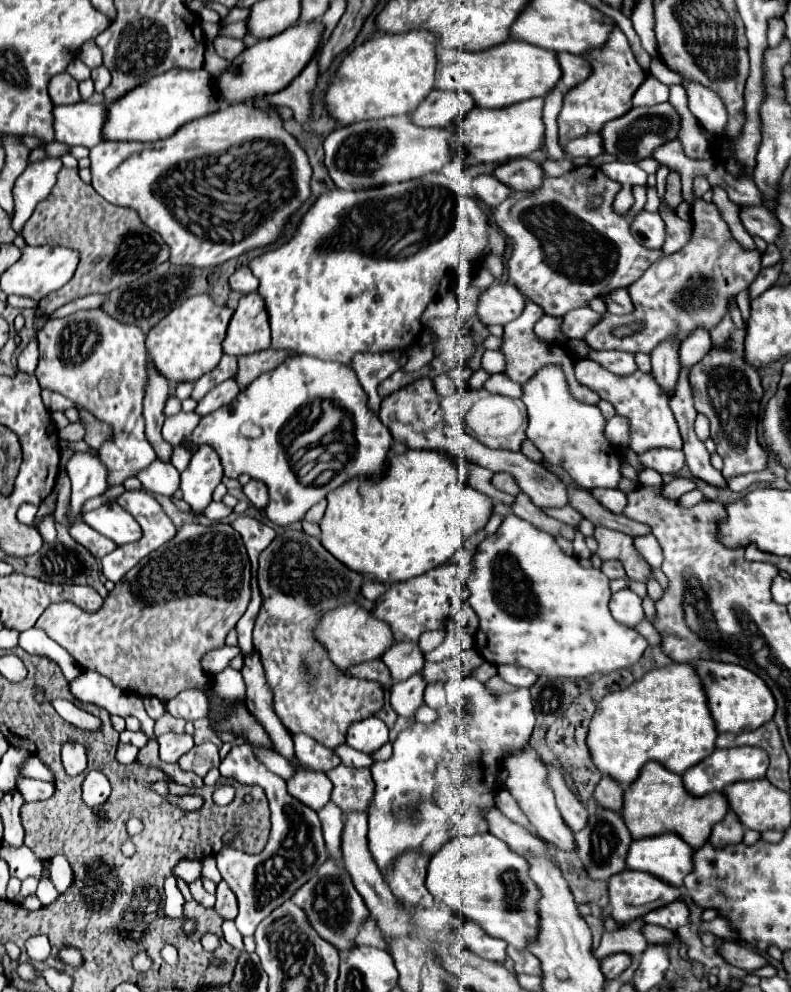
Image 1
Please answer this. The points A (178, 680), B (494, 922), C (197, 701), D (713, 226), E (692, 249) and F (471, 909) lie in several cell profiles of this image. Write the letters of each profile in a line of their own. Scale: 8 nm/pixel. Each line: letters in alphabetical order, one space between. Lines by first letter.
A
B F
C
D E

